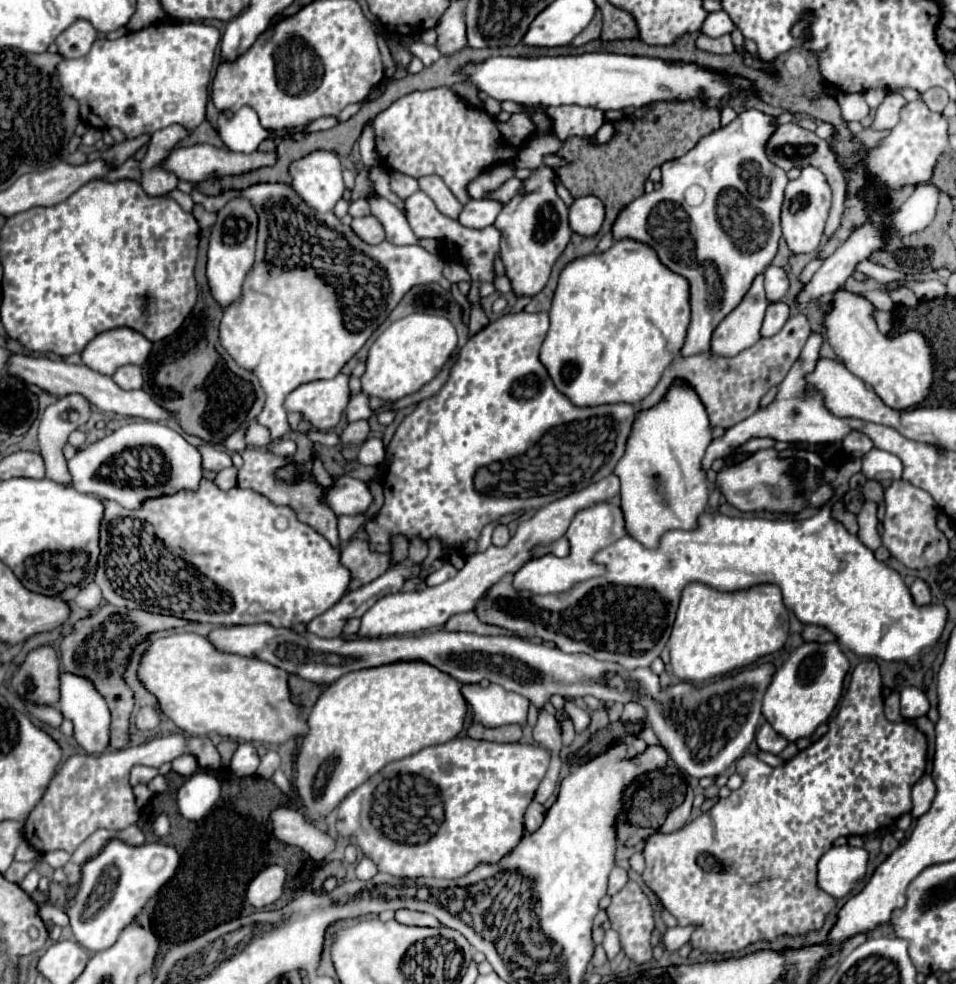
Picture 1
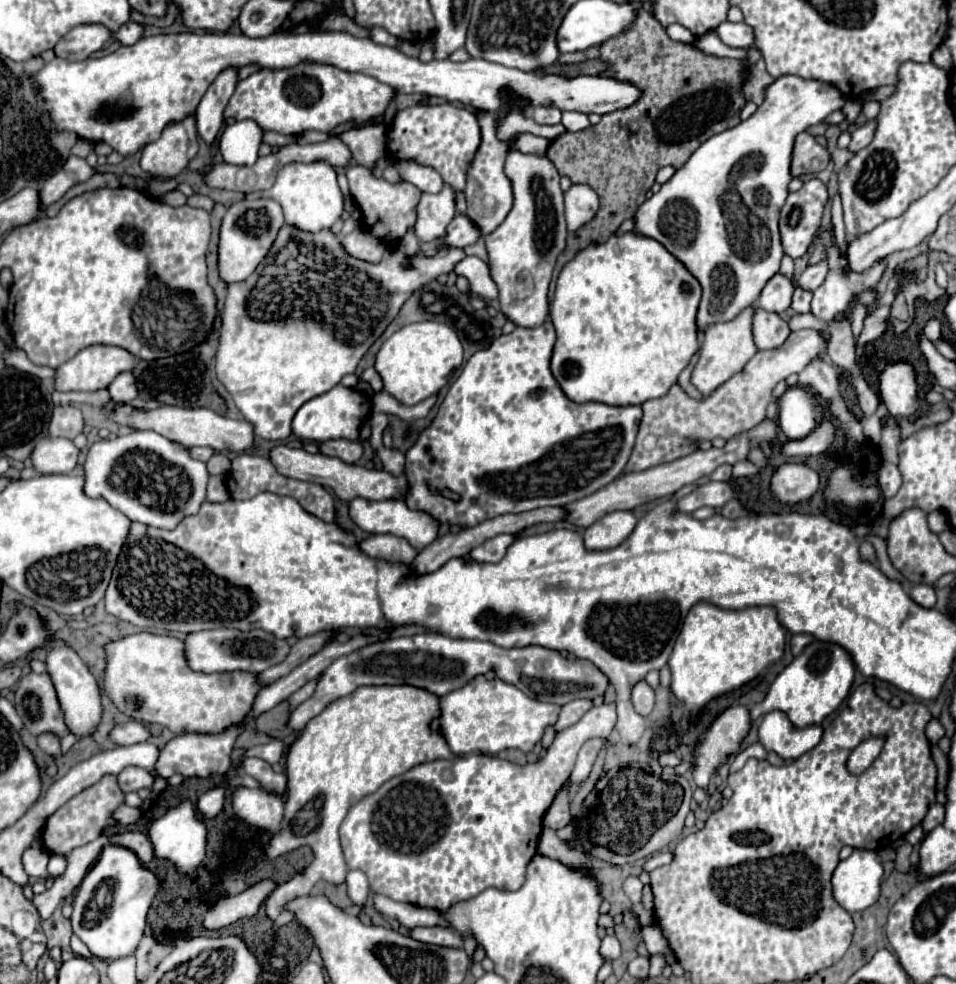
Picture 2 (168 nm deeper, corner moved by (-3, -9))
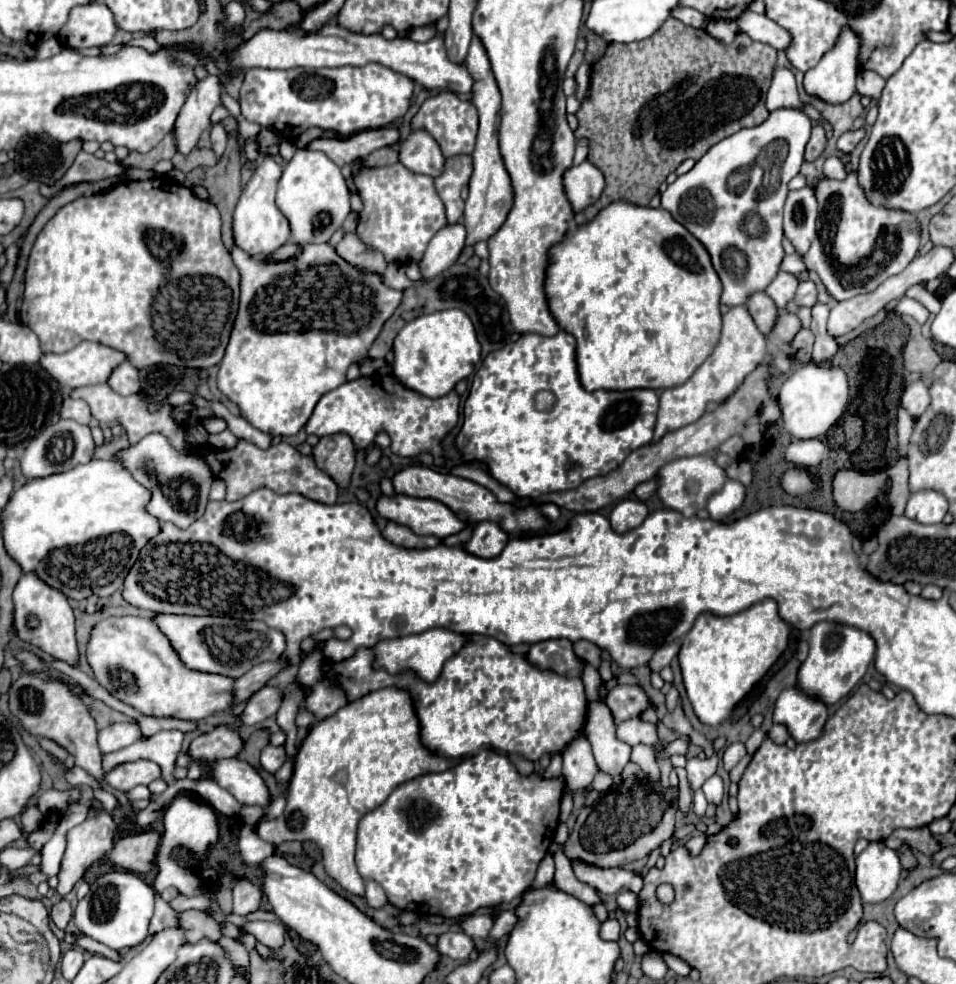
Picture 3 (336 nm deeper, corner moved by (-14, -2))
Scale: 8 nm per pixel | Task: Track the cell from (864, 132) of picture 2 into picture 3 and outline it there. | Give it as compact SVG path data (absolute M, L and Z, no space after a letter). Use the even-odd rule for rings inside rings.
M861 127L861 129L855 129L855 131L847 131L847 133L843 133L841 137L839 137L839 141L837 141L837 147L843 151L843 153L851 153L857 145L859 145L859 141L865 137L865 129Z

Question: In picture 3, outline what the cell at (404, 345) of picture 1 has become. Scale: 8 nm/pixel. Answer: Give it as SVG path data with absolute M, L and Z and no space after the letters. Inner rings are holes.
M447 309L409 321L395 337L393 353L393 377L419 395L437 399L447 395L457 381L473 373L475 363L481 359L481 345L469 317L461 309Z

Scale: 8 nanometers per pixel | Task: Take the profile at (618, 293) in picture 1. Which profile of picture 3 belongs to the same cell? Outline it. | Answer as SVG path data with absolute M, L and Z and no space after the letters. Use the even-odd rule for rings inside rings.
M617 201L607 205L593 221L589 221L583 227L577 227L573 233L567 233L565 241L555 245L549 251L549 267L547 267L547 281L545 291L549 299L549 307L553 317L557 319L559 327L567 333L571 333L577 341L575 357L577 357L577 369L581 385L587 391L631 391L631 389L671 389L671 385L683 385L691 373L711 355L711 349L715 349L715 341L719 341L721 333L721 313L719 313L719 297L721 297L721 281L711 265L709 253L705 247L683 227L679 225L665 209L651 209L651 207L637 207L625 201Z

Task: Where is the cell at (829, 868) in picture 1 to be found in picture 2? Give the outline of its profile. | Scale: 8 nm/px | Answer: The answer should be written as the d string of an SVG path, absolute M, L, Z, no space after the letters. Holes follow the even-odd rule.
M854 850L832 876L836 902L848 912L866 910L880 898L884 868L874 850Z

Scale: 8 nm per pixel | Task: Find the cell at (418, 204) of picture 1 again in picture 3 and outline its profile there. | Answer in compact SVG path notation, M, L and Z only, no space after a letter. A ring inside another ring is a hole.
M457 155L447 159L445 171L435 177L435 189L445 203L445 213L449 223L457 223L463 215L463 199L461 199L461 187L469 183L471 177L471 157L469 155Z

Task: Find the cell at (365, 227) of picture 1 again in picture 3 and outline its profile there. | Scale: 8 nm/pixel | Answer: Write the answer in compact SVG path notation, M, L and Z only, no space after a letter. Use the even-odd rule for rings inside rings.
M355 231L345 233L345 237L341 239L341 243L335 249L345 261L349 261L351 265L355 265L363 271L383 273L387 267L383 253L375 253L375 249L367 249L367 245L363 245L363 241L359 241L359 233L355 233Z

